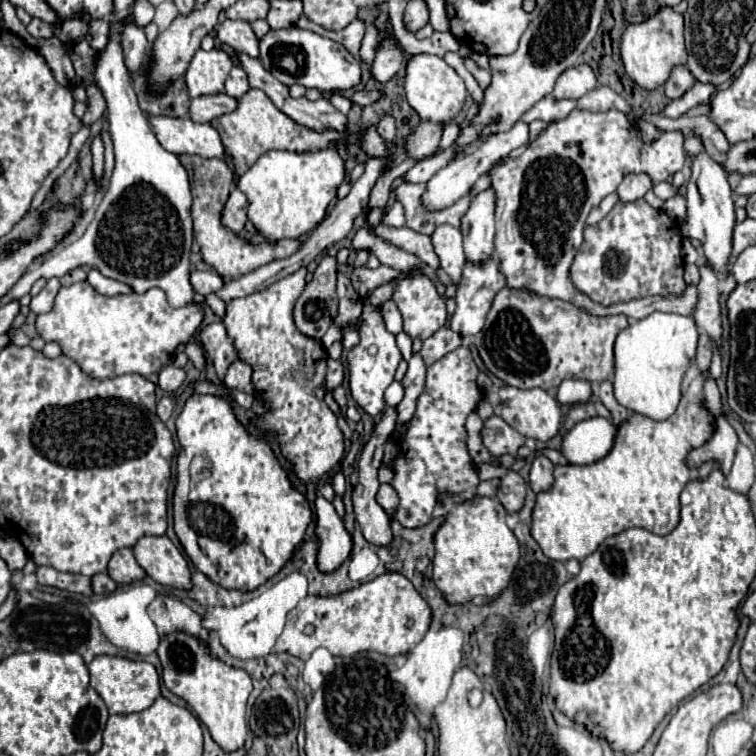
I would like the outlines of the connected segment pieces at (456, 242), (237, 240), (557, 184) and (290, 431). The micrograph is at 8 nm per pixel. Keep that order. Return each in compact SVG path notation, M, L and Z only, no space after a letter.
M441 225L439 229L435 229L435 233L431 235L431 239L433 239L435 253L441 259L443 271L451 277L453 285L459 285L461 271L463 271L463 265L465 265L461 231L455 229L455 227L451 227L451 225Z
M179 157L183 161L183 167L190 176L191 193L193 193L193 223L195 223L195 241L201 247L203 261L209 263L221 277L235 279L249 271L259 269L261 265L267 265L275 259L285 259L293 255L303 243L299 239L283 239L275 243L261 243L251 245L245 239L227 233L219 221L219 213L229 197L229 187L233 181L233 171L227 167L223 159L203 159L203 157Z
M573 109L565 119L553 121L535 141L519 157L501 157L487 175L491 177L491 189L495 191L495 257L499 259L499 269L511 289L529 289L543 297L563 299L573 303L575 307L587 311L589 315L625 315L629 321L639 321L653 311L669 311L679 315L693 315L697 301L697 287L689 285L683 295L667 295L667 297L645 297L633 299L627 303L615 305L599 305L593 303L585 293L577 291L569 277L569 267L573 263L575 253L583 243L583 229L589 211L599 205L603 197L613 193L617 185L629 173L647 173L653 185L667 181L673 173L683 167L683 133L681 131L665 131L657 141L643 143L637 135L631 119L621 111L605 111L605 113L589 113Z
M299 269L281 281L269 285L263 291L257 291L253 295L235 299L227 305L227 313L223 317L223 323L227 327L227 335L233 339L233 347L237 351L237 357L247 363L253 369L251 381L255 387L255 393L265 405L265 413L257 415L253 423L275 435L279 443L281 455L291 463L293 473L303 481L303 483L317 483L323 475L331 473L341 465L343 451L345 451L345 441L343 433L337 427L337 417L335 413L325 405L325 371L327 371L327 353L321 345L321 341L311 339L303 335L295 323L293 323L293 305L299 299L301 291L305 289L305 275L307 269Z

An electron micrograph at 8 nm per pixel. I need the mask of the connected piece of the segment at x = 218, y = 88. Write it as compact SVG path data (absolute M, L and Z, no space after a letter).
M199 49L185 71L189 97L215 95L225 91L225 79L233 67L233 59L223 49Z

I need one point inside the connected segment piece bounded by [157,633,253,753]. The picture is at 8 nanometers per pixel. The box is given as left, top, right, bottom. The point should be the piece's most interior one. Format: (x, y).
(217, 693)

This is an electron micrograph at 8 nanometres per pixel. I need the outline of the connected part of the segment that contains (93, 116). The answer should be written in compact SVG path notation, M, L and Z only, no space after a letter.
M91 85L91 87L87 87L87 97L89 97L89 109L87 109L87 113L83 115L81 123L83 123L83 125L93 125L97 119L103 117L103 111L105 111L103 95L99 93L97 85Z

